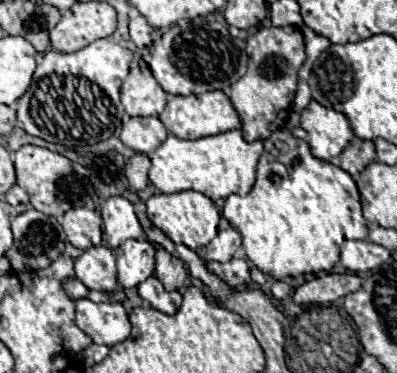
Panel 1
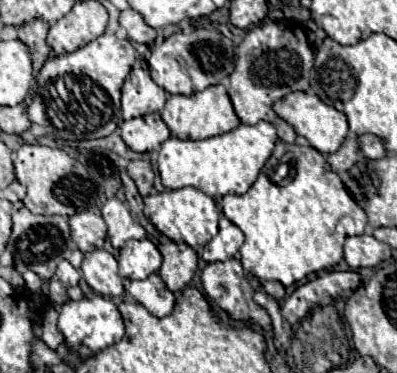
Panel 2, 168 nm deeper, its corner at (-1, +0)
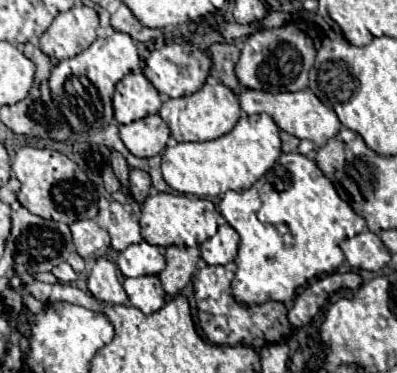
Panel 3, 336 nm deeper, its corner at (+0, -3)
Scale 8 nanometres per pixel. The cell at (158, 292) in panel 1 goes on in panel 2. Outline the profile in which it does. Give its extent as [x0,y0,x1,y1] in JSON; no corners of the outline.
[128,274,176,318]

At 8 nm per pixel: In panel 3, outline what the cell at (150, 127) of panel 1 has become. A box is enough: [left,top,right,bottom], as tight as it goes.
[121,115,169,157]

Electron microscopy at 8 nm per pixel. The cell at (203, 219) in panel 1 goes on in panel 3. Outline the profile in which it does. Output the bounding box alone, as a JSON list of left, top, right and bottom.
[141,193,218,247]

